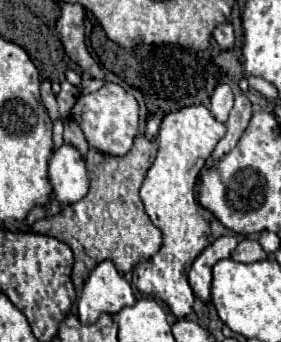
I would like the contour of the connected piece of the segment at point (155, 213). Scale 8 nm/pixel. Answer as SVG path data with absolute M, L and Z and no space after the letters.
M204 105L184 107L168 113L158 133L158 155L140 187L140 199L152 223L162 231L162 249L142 261L133 271L132 283L146 295L162 299L170 311L184 319L194 305L194 291L188 283L188 271L194 259L210 245L210 225L200 215L194 191L200 169L212 155L212 149L224 137L226 125L218 123Z

